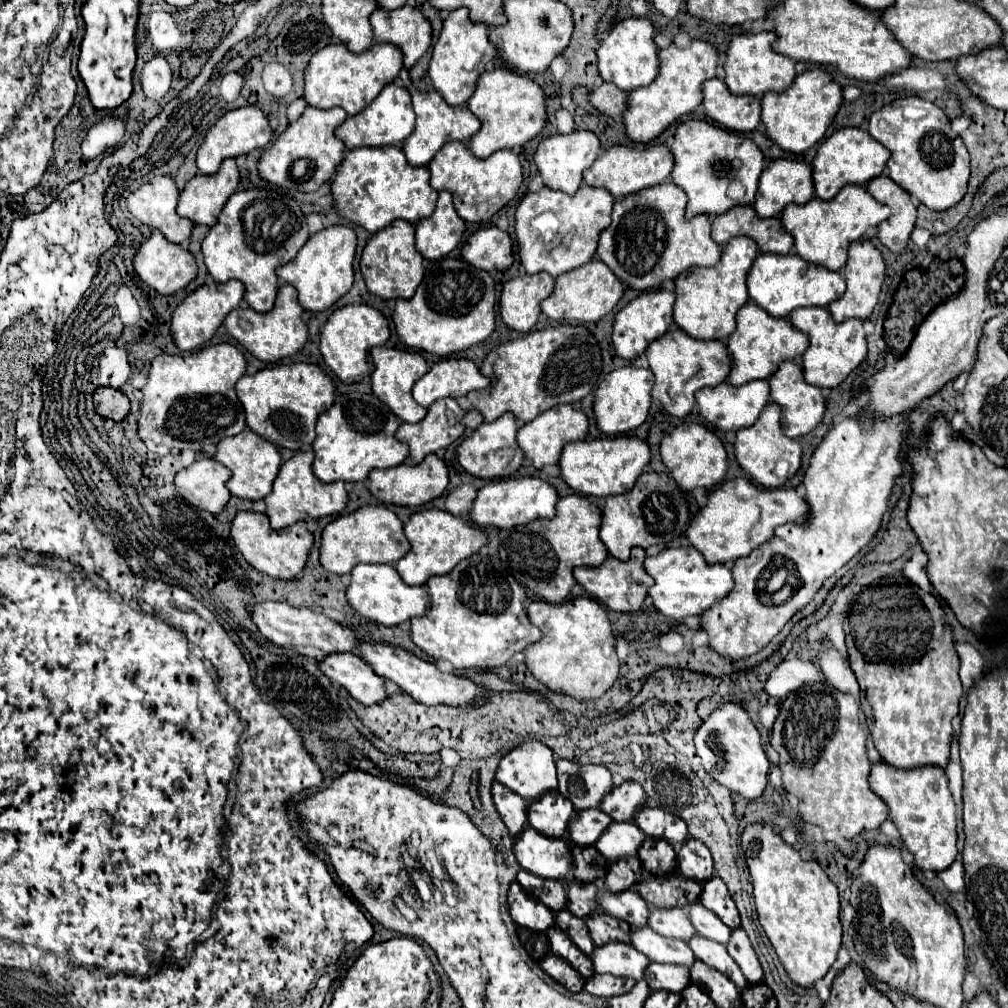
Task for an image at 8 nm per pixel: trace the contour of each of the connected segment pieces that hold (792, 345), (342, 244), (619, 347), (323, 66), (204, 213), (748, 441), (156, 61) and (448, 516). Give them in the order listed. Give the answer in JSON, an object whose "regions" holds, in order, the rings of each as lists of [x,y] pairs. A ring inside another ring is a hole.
{"regions":[[[[747,302],[737,312],[735,332],[727,338],[727,348],[731,352],[731,374],[727,382],[741,386],[751,380],[767,380],[773,372],[777,372],[777,366],[781,362],[793,360],[797,358],[797,354],[803,354],[807,350],[807,344],[809,338],[805,338],[801,330],[793,330],[793,324],[787,318],[775,318],[753,302]]],[[[329,226],[313,234],[297,256],[285,266],[277,268],[281,282],[291,284],[299,292],[299,304],[311,312],[323,312],[331,308],[343,294],[349,292],[353,284],[353,260],[355,260],[357,236],[351,226]]],[[[651,290],[633,298],[623,310],[617,312],[613,322],[613,346],[621,358],[633,360],[647,350],[647,346],[665,334],[673,324],[673,304],[675,294],[669,290]]],[[[331,44],[313,54],[307,70],[305,70],[305,92],[303,98],[309,106],[315,108],[343,108],[349,116],[361,112],[369,106],[383,86],[391,84],[403,68],[403,54],[393,44],[373,44],[369,50],[361,54],[349,52],[343,44]]],[[[225,158],[215,174],[197,174],[179,196],[177,214],[195,224],[213,226],[227,198],[239,186],[239,168],[235,158]]],[[[769,402],[765,406],[765,410],[753,426],[741,428],[737,432],[735,458],[741,464],[741,468],[763,488],[781,488],[801,468],[801,446],[783,434],[781,408],[775,402]]],[[[157,54],[155,58],[151,58],[145,66],[143,66],[143,72],[141,72],[141,86],[143,86],[143,92],[151,98],[151,100],[161,100],[169,88],[171,88],[171,68],[169,68],[169,62]]],[[[437,508],[413,514],[405,524],[405,536],[411,542],[411,552],[405,554],[395,568],[401,578],[413,586],[423,586],[431,576],[449,574],[461,560],[479,552],[479,548],[487,544],[487,534],[481,528],[475,528],[467,520]]]]}

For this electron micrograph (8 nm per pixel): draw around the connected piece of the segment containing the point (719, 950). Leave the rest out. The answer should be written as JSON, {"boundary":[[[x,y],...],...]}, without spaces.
{"boundary":[[[695,934],[693,938],[689,938],[687,944],[693,950],[695,958],[703,960],[707,966],[713,966],[715,970],[719,970],[725,976],[729,976],[739,988],[747,986],[747,980],[745,980],[743,972],[739,970],[737,962],[727,954],[725,946],[721,946],[719,942],[713,942],[709,938],[701,938],[699,934]]]}

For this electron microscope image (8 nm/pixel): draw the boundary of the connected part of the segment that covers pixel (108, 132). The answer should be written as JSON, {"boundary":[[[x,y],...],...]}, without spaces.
{"boundary":[[[105,116],[103,120],[97,122],[97,126],[93,126],[87,134],[87,138],[83,140],[81,148],[83,148],[83,156],[85,160],[95,160],[97,156],[113,150],[117,144],[121,144],[123,140],[123,132],[113,132],[113,118]]]}

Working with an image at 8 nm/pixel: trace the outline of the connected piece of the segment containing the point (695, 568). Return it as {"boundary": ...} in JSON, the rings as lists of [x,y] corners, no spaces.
{"boundary":[[[693,546],[665,548],[657,556],[645,558],[645,570],[655,580],[649,588],[649,596],[659,612],[673,620],[685,620],[687,616],[699,616],[717,600],[725,598],[733,588],[733,576],[727,564],[707,564],[701,552]]]}

